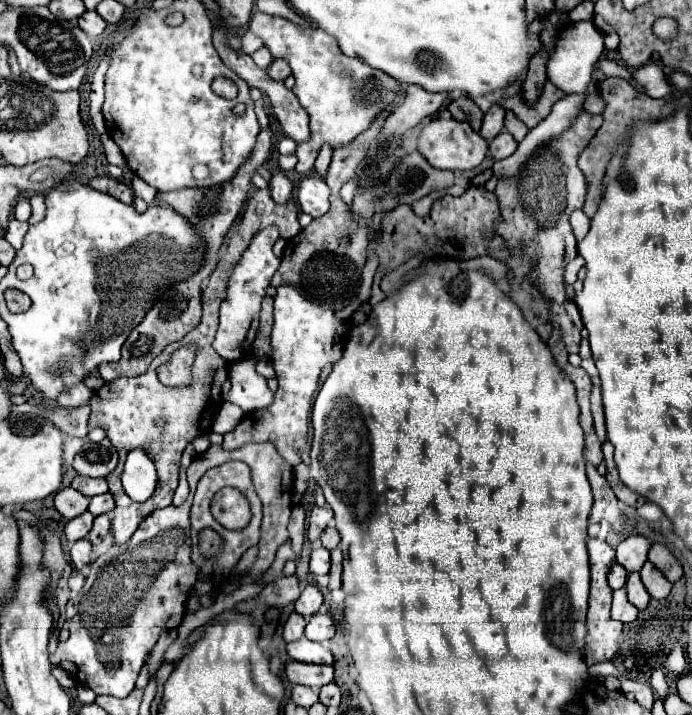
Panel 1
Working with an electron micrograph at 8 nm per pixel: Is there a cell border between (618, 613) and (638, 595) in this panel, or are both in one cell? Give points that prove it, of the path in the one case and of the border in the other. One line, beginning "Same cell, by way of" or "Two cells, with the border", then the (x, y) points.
Two cells, with the border (624, 588), (626, 590), (626, 593), (628, 594), (629, 602), (631, 602), (631, 604), (634, 604), (638, 608), (638, 611)

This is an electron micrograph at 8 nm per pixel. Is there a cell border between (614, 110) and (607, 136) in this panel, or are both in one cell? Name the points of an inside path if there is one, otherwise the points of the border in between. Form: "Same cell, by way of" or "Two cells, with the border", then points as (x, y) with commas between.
Same cell, by way of (614, 123)

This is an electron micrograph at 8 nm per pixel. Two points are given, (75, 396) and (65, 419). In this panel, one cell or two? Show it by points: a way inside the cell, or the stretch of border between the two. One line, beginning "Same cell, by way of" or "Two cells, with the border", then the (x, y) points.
Two cells, with the border (55, 404), (58, 404), (59, 406), (68, 409), (73, 409), (78, 408), (79, 406), (84, 406), (86, 403), (89, 403)

